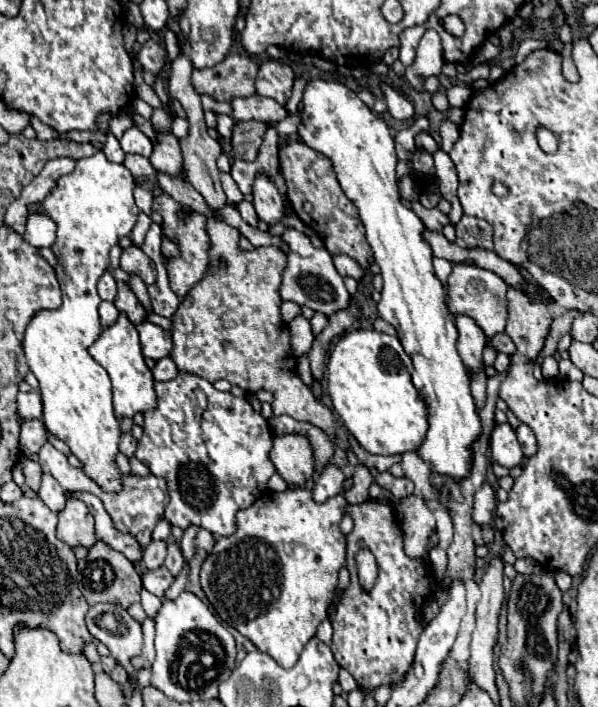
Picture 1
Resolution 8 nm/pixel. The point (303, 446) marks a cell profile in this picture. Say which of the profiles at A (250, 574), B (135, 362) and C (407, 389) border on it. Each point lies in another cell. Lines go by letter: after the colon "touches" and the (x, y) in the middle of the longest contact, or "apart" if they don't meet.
A: touches (298, 485)
B: apart
C: apart

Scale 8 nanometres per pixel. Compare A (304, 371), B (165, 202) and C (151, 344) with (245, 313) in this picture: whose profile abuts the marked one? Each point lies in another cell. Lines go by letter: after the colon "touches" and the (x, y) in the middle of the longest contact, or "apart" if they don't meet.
A: touches (300, 376)
B: touches (211, 259)
C: touches (172, 343)

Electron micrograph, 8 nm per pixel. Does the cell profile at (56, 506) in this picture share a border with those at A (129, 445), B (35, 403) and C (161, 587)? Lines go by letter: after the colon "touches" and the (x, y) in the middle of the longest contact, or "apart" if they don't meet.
A: apart
B: apart
C: apart

